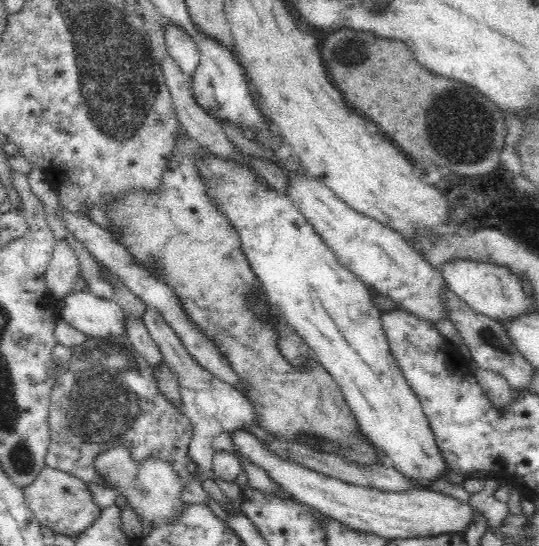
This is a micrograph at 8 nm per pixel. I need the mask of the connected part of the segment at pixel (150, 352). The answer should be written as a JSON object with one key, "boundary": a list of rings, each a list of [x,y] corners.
{"boundary":[[[125,314],[124,327],[133,348],[140,352],[140,355],[143,355],[148,366],[152,369],[161,366],[159,363],[164,362],[163,355],[160,353],[156,342],[150,337],[146,326],[140,320],[132,318],[130,314]]]}

